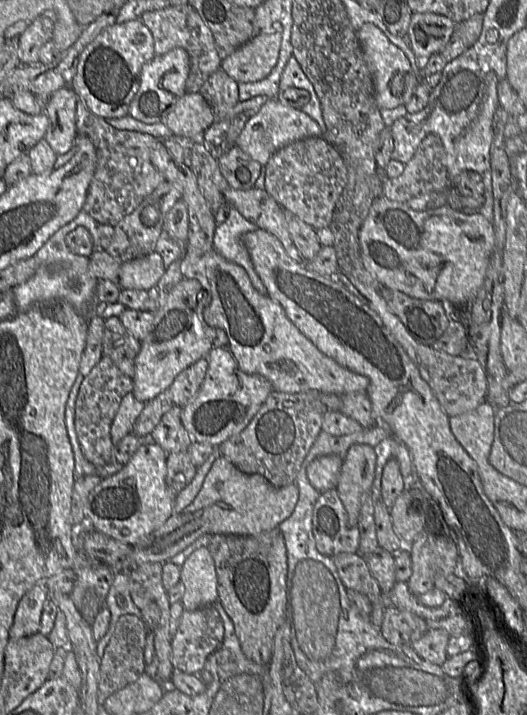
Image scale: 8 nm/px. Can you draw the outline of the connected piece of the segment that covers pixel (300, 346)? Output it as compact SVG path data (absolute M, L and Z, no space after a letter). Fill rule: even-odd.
M214 248L207 252L206 275L211 290L211 303L204 309L204 321L209 327L225 332L228 338L227 349L243 372L265 377L273 385L274 391L287 394L323 392L342 395L367 391L370 383L368 377L339 365L322 353L290 321L279 303L254 288L244 268L228 261Z

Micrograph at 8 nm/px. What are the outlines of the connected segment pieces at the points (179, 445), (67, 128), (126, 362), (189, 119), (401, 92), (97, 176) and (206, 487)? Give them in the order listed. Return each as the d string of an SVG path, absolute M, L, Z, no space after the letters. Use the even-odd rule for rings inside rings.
M174 405L161 419L150 435L150 441L161 446L167 453L188 451L194 440L185 429L182 420L182 408Z
M72 87L53 92L44 105L48 117L45 139L57 154L66 154L74 146L78 135L76 108L79 98Z
M118 317L104 320L103 355L109 357L117 368L132 380L140 349L141 342L124 327Z
M186 92L179 97L170 111L165 115L162 122L165 124L171 135L183 137L191 141L200 141L202 133L215 121L215 114L210 105L199 93Z
M372 23L364 24L357 32L364 61L371 73L374 84L374 98L380 109L392 109L409 101L418 78L413 72L410 61L404 51L394 45L383 31Z
M137 148L97 149L98 160L83 209L99 224L115 226L150 195L165 178L150 161L147 151Z
M220 455L214 460L194 501L181 512L175 512L162 527L142 542L133 546L131 567L128 570L146 563L163 564L169 562L171 558L203 535L259 535L269 532L278 528L283 521L292 515L298 499L299 489L295 483L285 487L275 487L259 474L246 474L242 472L223 455Z

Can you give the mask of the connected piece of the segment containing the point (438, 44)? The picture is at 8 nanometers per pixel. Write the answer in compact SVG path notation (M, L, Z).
M413 14L407 38L417 60L440 54L453 35L455 26L451 19L442 15Z

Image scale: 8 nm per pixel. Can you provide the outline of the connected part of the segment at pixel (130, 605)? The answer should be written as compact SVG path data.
M115 572L114 574L114 579L106 598L106 607L111 613L111 622L106 635L100 639L97 645L97 654L100 657L103 655L113 634L115 624L121 616L131 614L143 619L142 611L130 597L130 578L128 574L129 572Z

